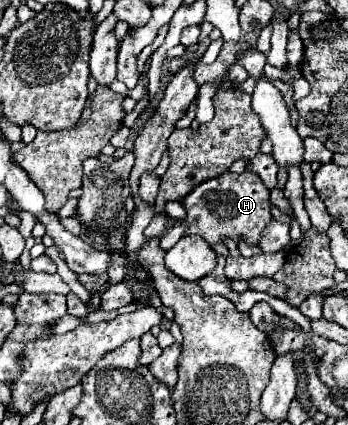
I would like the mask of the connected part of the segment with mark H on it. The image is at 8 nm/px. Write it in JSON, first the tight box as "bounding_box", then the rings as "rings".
{"bounding_box":[162,171,272,251],"rings":[[[226,171],[226,175],[218,175],[218,179],[208,179],[206,183],[202,183],[202,187],[194,187],[194,191],[186,195],[186,199],[182,201],[188,219],[174,221],[174,227],[168,229],[162,239],[162,249],[168,251],[186,233],[200,235],[210,245],[220,243],[222,235],[228,235],[234,241],[238,237],[244,237],[246,243],[256,245],[262,237],[266,223],[270,223],[272,219],[268,195],[270,191],[264,187],[260,177],[250,171],[244,171],[242,175]]]}

